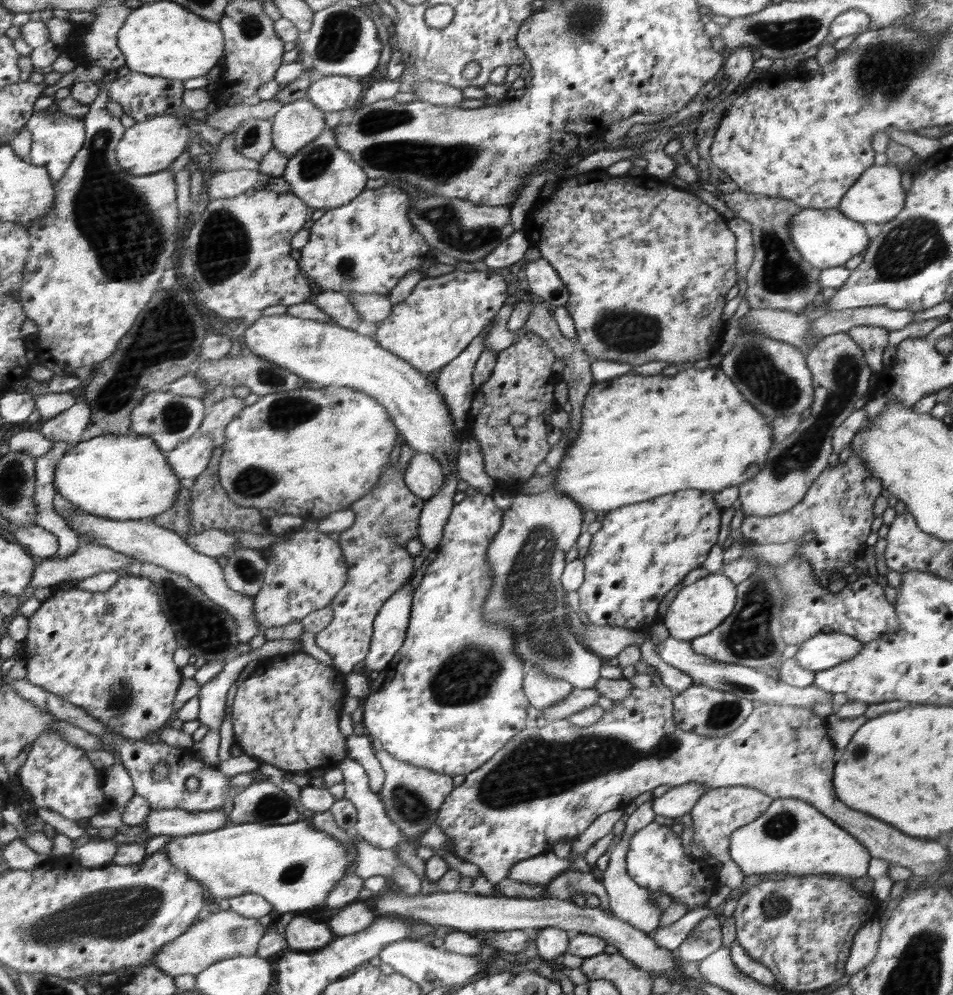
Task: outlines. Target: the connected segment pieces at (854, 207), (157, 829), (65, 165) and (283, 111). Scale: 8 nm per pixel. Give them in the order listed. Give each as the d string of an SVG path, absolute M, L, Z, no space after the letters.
M894 164L872 165L860 176L859 180L848 189L846 196L837 206L838 210L856 222L876 222L878 224L894 220L905 208L906 192L900 186L900 172Z
M226 808L192 812L178 809L154 809L147 816L147 832L151 836L184 837L220 830L230 824L230 811Z
M52 110L39 111L30 119L27 127L35 134L31 157L35 166L46 167L55 183L60 182L76 161L79 152L87 142L87 123L84 118L66 114L62 110L52 114Z
M306 96L283 104L271 120L274 127L273 147L286 159L292 159L303 146L310 144L328 128L324 113Z

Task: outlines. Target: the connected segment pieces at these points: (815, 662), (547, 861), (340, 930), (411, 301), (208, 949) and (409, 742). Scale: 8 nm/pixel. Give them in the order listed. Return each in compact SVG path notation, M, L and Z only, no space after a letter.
M831 632L819 633L811 637L806 643L798 645L798 652L792 659L811 671L831 669L854 658L863 649L863 643L858 642L848 634Z
M552 852L543 853L516 863L507 879L522 882L526 886L548 886L560 874L574 870L572 864L572 854L560 858Z
M358 900L351 905L342 907L338 914L327 923L334 936L341 937L368 928L376 921L376 918L378 916L376 916L376 912L374 912L369 902Z
M437 270L419 281L404 301L393 304L391 313L377 325L374 338L384 350L398 355L416 370L438 372L488 326L504 306L506 296L506 282L498 274Z
M231 909L216 911L202 921L198 921L186 934L177 938L170 945L164 946L162 952L156 954L152 964L157 965L168 975L178 977L194 974L198 977L204 970L225 958L252 956L258 954L259 942L266 928L257 919L244 918Z
M476 494L476 496L466 497L459 504L455 504L451 510L448 522L443 530L443 538L434 550L434 558L431 563L421 572L422 580L420 585L414 589L413 601L411 604L411 615L407 628L407 639L399 652L395 654L394 660L383 668L385 679L380 684L377 691L372 692L365 700L363 722L366 729L365 734L374 740L380 740L383 749L388 751L396 760L409 762L414 766L424 767L438 773L447 774L454 777L458 774L470 774L486 764L503 748L507 742L511 741L520 730L524 728L526 722L526 708L528 708L527 696L522 692L522 678L524 678L524 661L514 654L514 636L508 628L500 626L486 626L484 624L484 604L491 592L493 583L490 565L487 561L487 548L494 535L500 530L504 512L493 502L493 495Z

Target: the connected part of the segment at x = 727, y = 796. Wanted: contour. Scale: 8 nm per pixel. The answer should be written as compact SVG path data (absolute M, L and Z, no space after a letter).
M722 786L706 791L692 807L694 837L692 846L702 848L710 857L716 858L723 865L720 874L721 886L739 888L745 877L738 865L730 858L729 842L737 828L756 820L773 801L771 796L751 786Z

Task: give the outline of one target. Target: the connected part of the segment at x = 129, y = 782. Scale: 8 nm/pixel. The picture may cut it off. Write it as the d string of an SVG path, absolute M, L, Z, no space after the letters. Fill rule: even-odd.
M118 761L111 767L103 770L104 785L108 798L113 800L114 809L124 809L130 800L136 796L135 778L131 770Z

